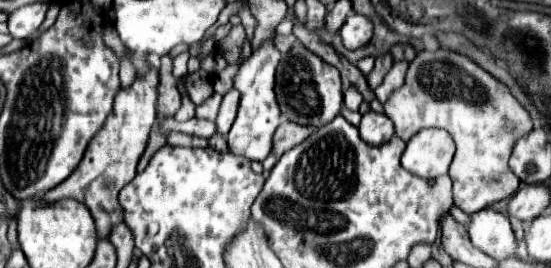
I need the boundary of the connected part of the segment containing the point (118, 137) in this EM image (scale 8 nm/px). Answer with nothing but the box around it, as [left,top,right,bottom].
[40,71,158,237]

